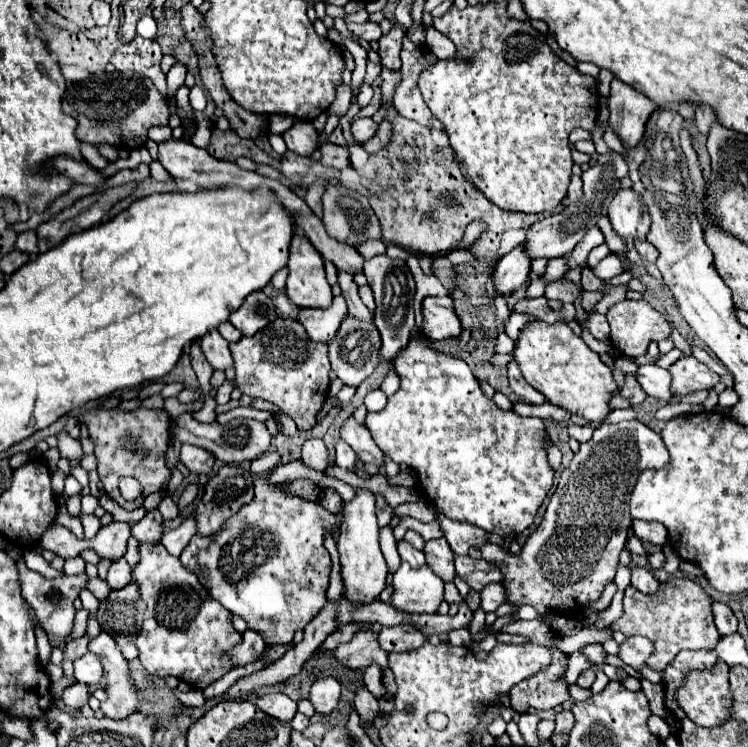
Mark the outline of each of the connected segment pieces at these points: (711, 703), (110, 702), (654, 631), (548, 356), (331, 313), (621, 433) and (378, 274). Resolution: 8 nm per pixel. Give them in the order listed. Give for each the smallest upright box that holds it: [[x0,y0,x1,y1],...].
[[682,661,730,727],[90,633,140,719],[612,577,720,671],[514,321,618,425],[298,295,346,343],[484,423,668,713],[364,255,416,361]]

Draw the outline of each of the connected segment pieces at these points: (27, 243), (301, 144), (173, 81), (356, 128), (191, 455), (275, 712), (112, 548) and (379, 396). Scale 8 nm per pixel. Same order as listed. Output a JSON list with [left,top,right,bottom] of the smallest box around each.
[[16,231,38,257],[282,121,320,155],[166,63,186,101],[352,119,378,143],[180,445,216,475],[256,693,296,723],[88,523,130,559],[364,389,386,411]]

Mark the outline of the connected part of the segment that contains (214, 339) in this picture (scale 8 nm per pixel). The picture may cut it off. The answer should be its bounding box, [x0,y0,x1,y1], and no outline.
[200,329,232,371]

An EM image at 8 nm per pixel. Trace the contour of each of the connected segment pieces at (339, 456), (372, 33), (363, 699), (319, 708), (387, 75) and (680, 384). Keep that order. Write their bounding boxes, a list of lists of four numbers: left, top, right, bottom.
[[336,439,356,469],[348,21,382,41],[354,686,378,725],[308,677,340,715],[382,69,400,105],[668,357,720,395]]

